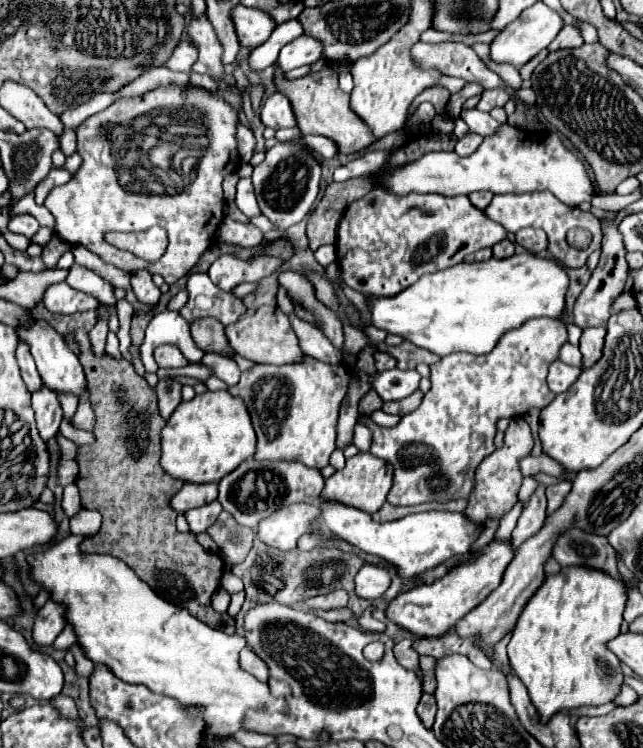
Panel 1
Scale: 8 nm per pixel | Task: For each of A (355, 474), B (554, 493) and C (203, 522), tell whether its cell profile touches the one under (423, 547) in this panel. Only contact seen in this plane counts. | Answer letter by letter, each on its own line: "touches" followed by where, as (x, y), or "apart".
A: touches (346, 504)
B: apart
C: apart

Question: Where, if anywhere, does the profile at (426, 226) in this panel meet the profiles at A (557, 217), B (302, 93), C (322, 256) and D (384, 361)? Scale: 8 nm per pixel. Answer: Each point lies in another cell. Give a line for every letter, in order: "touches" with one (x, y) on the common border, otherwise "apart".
A: touches (496, 221)
B: apart
C: touches (336, 252)
D: apart

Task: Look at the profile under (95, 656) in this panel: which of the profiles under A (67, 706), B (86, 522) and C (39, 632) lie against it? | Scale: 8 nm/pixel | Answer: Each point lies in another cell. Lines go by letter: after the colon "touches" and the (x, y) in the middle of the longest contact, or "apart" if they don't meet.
A: apart
B: touches (78, 535)
C: touches (63, 609)

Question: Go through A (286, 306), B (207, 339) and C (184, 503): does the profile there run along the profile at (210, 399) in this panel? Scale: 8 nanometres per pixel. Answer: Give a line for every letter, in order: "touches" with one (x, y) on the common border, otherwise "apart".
A: apart
B: apart
C: touches (200, 483)

